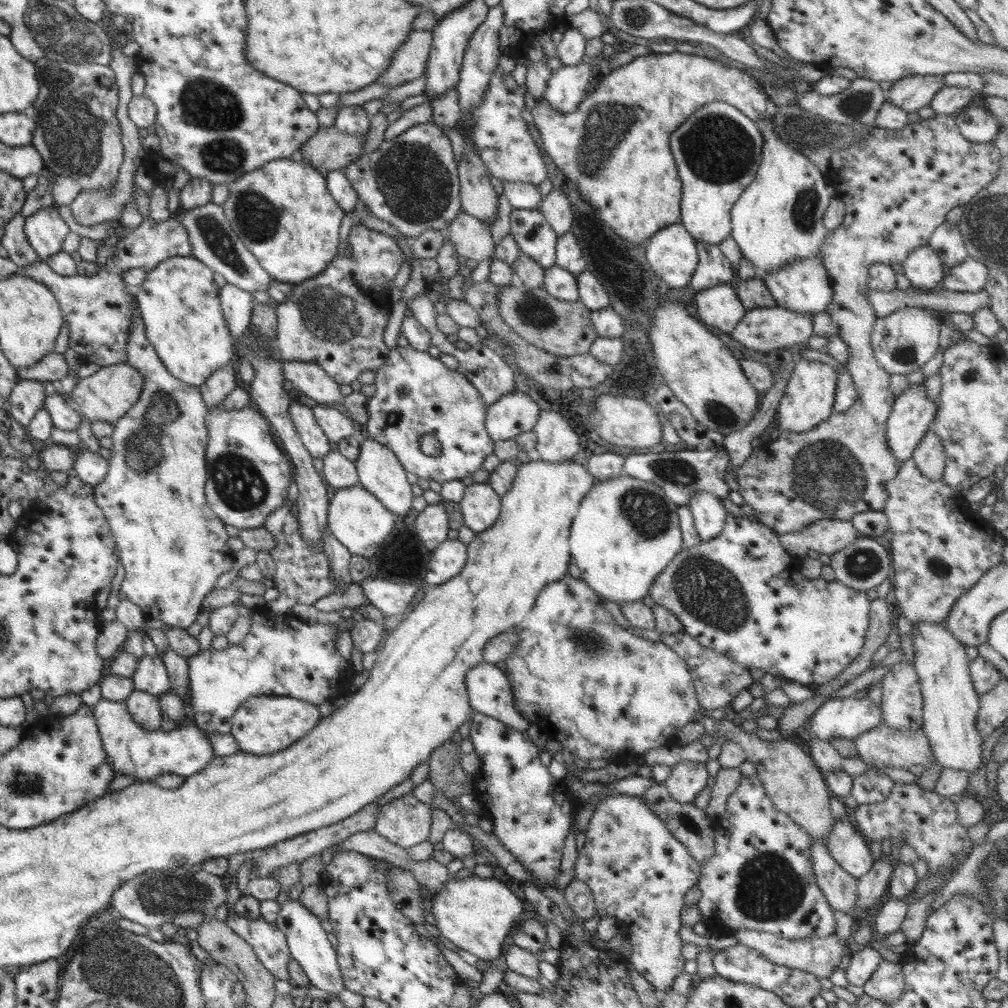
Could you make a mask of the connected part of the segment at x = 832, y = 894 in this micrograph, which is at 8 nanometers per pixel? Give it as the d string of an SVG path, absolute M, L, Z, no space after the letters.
M820 839L812 840L810 860L815 872L816 884L822 890L828 905L847 916L853 916L856 907L857 878L846 872L830 856Z

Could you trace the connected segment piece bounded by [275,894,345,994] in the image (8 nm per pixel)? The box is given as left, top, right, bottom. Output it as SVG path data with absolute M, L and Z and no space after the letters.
M294 894L283 903L275 922L282 934L286 936L291 957L297 960L311 984L314 984L320 990L324 990L324 992L329 992L329 994L338 994L345 988L337 961L336 949L328 941L327 933L320 924L320 918L308 911L300 903L300 900L294 897Z

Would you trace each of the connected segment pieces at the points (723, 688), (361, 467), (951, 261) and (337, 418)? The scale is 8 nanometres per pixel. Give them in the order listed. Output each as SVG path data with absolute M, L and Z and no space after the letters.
M679 630L674 634L660 633L660 640L671 648L682 660L686 661L692 675L692 684L695 686L697 699L701 708L706 710L716 710L716 708L726 708L732 702L732 698L740 690L748 689L753 684L750 670L741 664L735 663L726 655L720 654L712 649L704 648L699 645L695 638L692 638L684 630Z
M365 439L359 446L358 458L354 463L359 474L360 484L376 496L390 512L402 516L413 508L414 496L411 484L406 479L407 470L389 448L374 439Z
M944 221L932 233L929 247L942 259L946 269L954 268L968 258L963 233L959 224Z
M317 405L311 409L314 420L328 440L339 443L340 440L354 434L356 424L352 419L346 418L340 410L327 405Z

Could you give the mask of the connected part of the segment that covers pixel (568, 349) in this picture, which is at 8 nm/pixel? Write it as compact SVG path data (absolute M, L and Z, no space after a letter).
M522 282L520 286L500 287L498 292L498 311L500 317L512 331L524 338L524 341L551 353L570 357L590 353L590 348L599 337L591 324L590 310L578 302L564 302L550 296L543 287L528 290Z

